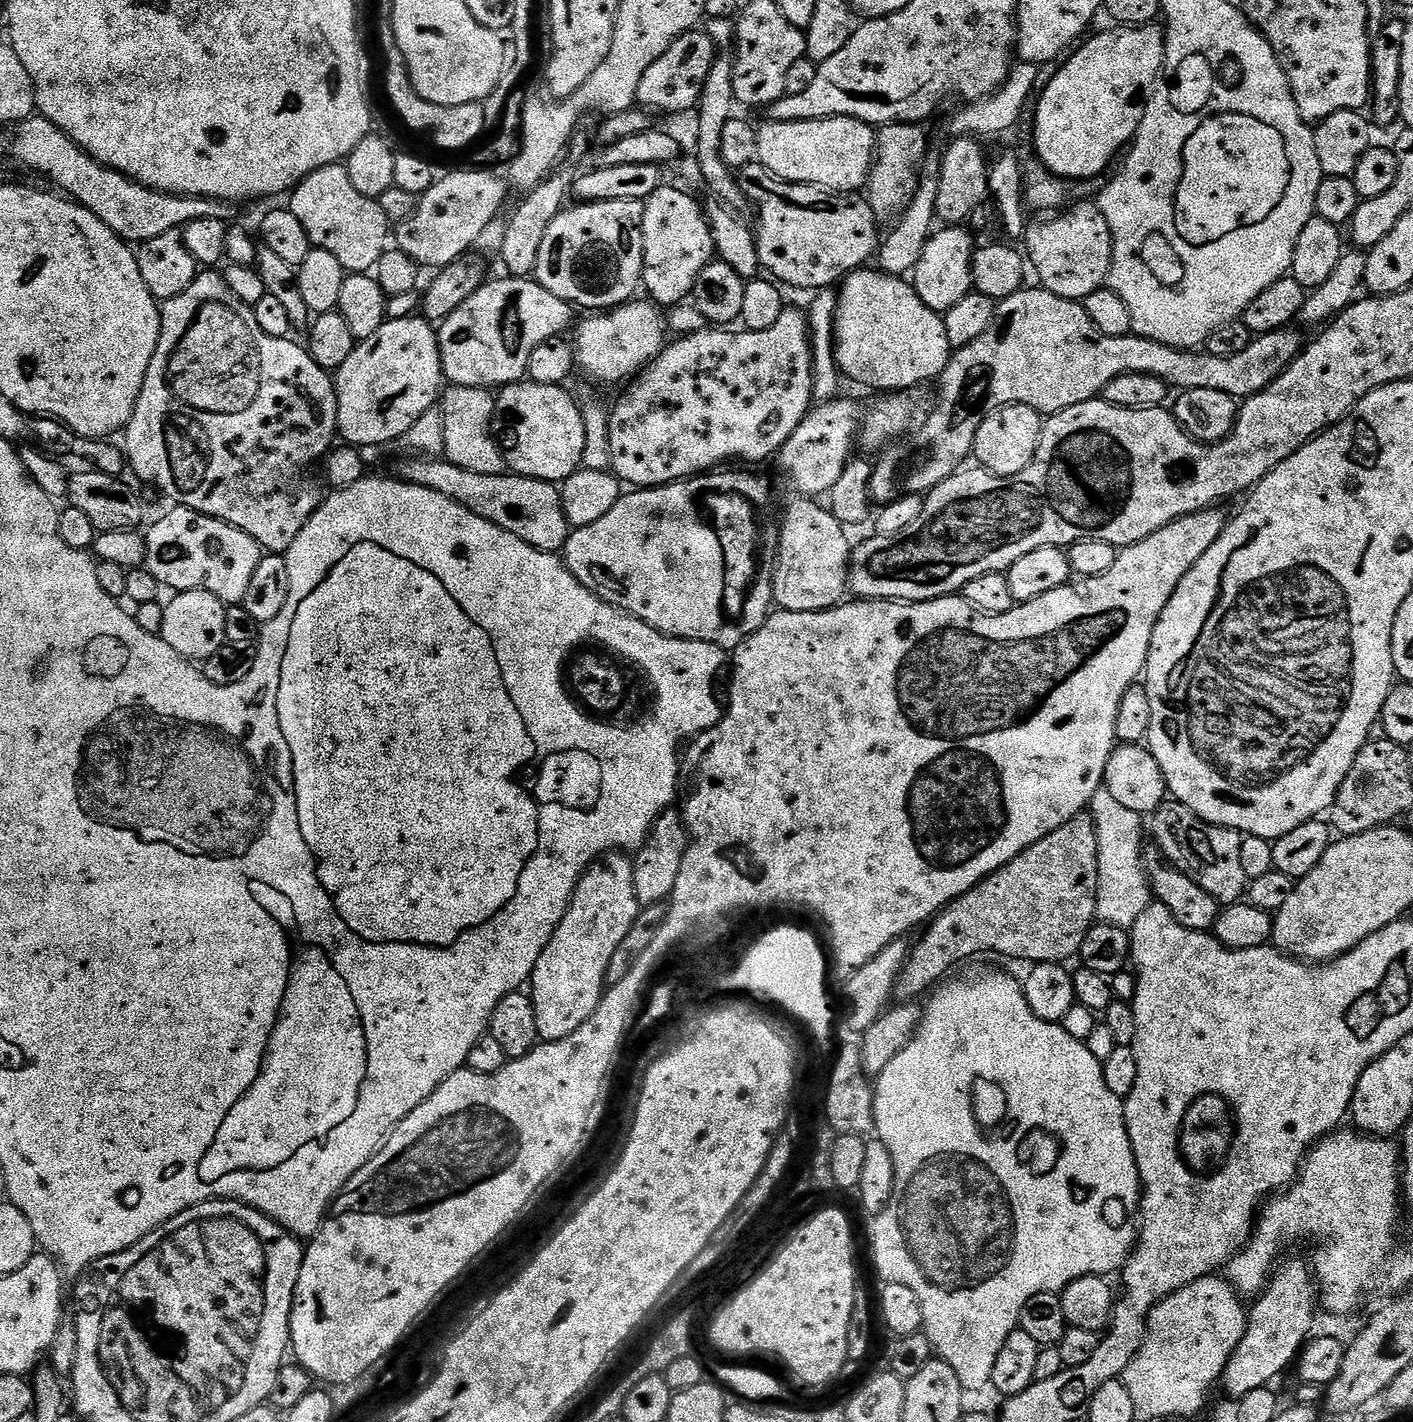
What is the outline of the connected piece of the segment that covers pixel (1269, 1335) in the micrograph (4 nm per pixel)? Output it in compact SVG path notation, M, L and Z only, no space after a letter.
M1281 1259L1268 1287L1253 1303L1257 1304L1247 1309L1246 1334L1242 1334L1242 1342L1238 1342L1230 1362L1224 1367L1222 1385L1225 1397L1237 1401L1250 1394L1250 1390L1269 1387L1273 1383L1271 1380L1278 1379L1287 1368L1289 1371L1295 1365L1300 1349L1313 1335L1316 1308L1318 1312L1318 1285L1313 1269L1305 1261L1304 1264L1300 1260Z

